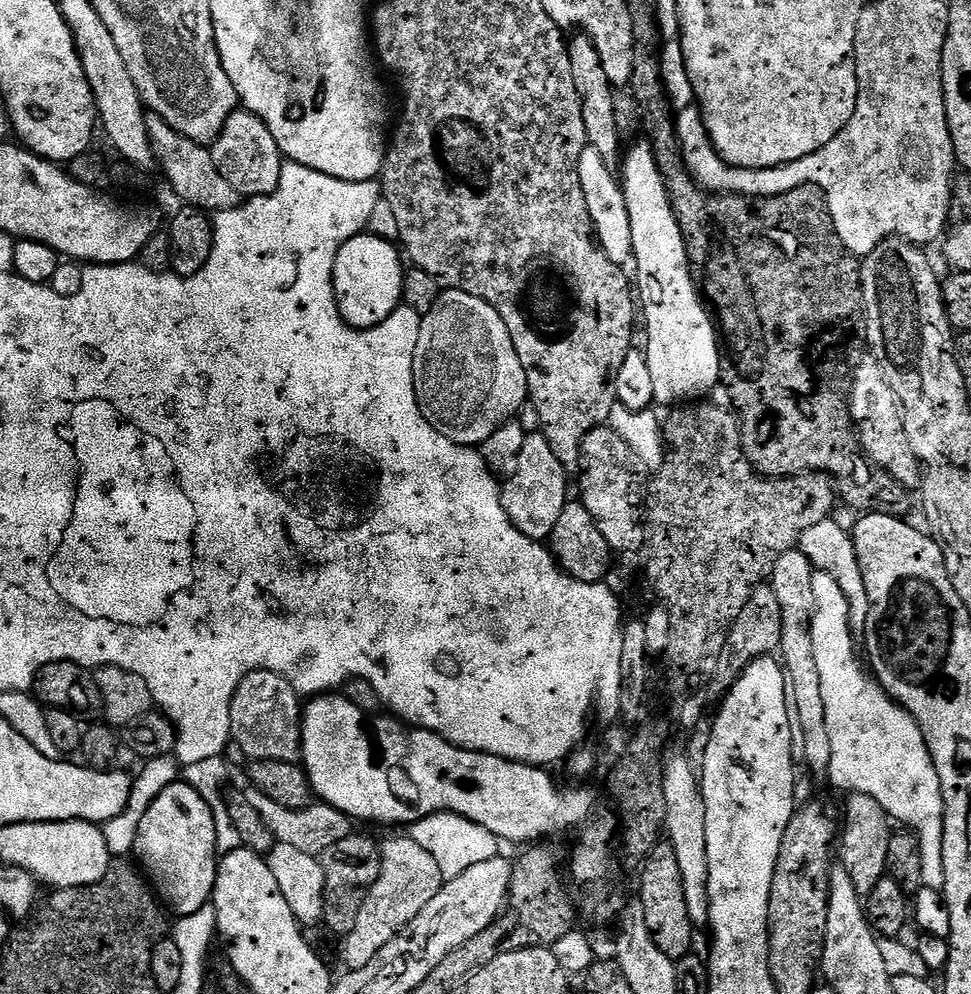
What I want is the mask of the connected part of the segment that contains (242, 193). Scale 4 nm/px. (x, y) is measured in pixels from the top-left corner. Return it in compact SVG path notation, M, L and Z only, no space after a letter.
M247 110L232 112L230 118L226 118L226 126L222 126L218 138L212 141L210 151L214 158L214 166L218 166L218 174L222 174L222 178L226 178L230 186L234 186L234 190L241 198L269 196L278 186L282 163L280 147L278 142L274 142L274 134L270 134L266 122L262 122L262 118L258 118L254 113Z

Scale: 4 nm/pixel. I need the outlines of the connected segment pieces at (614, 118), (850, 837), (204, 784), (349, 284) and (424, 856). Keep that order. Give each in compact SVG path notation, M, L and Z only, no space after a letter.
M576 34L568 40L570 70L574 74L574 86L582 102L582 122L586 122L588 147L598 150L602 162L616 170L622 164L620 148L620 116L616 113L616 96L610 78L606 78L606 69L602 67L602 57L598 55L598 46L586 35Z
M854 792L847 797L844 804L844 824L842 820L842 835L838 840L838 856L842 866L850 874L854 886L860 891L861 897L867 898L878 886L878 882L888 870L886 854L890 851L890 838L894 831L893 821L865 792Z
M160 756L157 760L147 761L143 766L145 768L140 772L140 780L138 776L138 779L133 783L130 802L126 806L126 810L122 810L122 814L118 814L114 819L107 821L103 825L104 837L108 843L108 848L112 852L113 857L116 858L127 857L132 852L134 838L138 834L139 823L142 822L144 813L146 810L150 810L154 798L158 798L158 794L162 794L162 790L166 790L166 786L177 783L179 776L176 775L180 771L184 771L184 776L182 776L183 783L190 785L191 788L199 788L201 790L220 788L228 780L229 765L224 762L185 764L181 768L181 765L172 756Z
M371 234L354 237L336 252L332 293L336 296L336 305L345 324L351 328L373 328L401 307L406 268L400 265L400 260L402 256L395 243Z
M404 834L404 836L394 837L393 840L383 841L380 844L378 882L374 882L362 910L358 913L358 923L355 924L354 930L350 930L350 934L343 937L341 943L344 944L340 948L340 956L344 959L345 964L343 967L350 972L362 970L362 966L366 966L366 962L372 961L374 954L378 954L378 950L382 950L382 946L386 946L386 942L393 940L407 924L414 922L414 918L418 918L418 914L422 914L422 909L434 899L434 894L438 894L438 890L445 883L442 870L438 870L438 862L434 862L429 851L424 850L418 842L414 842L411 835Z

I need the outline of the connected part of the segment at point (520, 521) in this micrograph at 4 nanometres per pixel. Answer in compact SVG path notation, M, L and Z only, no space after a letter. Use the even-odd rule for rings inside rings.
M525 435L522 454L518 454L518 470L503 481L500 497L510 522L522 534L526 534L526 538L544 542L551 537L562 510L570 503L568 476L562 462L554 458L554 450L550 450L550 442L544 435Z

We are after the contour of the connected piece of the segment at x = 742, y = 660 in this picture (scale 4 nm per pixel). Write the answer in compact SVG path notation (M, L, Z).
M757 586L728 630L726 646L722 646L722 658L718 658L718 670L712 679L711 695L716 698L723 697L744 673L746 666L750 666L762 656L772 656L779 649L781 642L782 610L778 607L778 598L771 586Z

